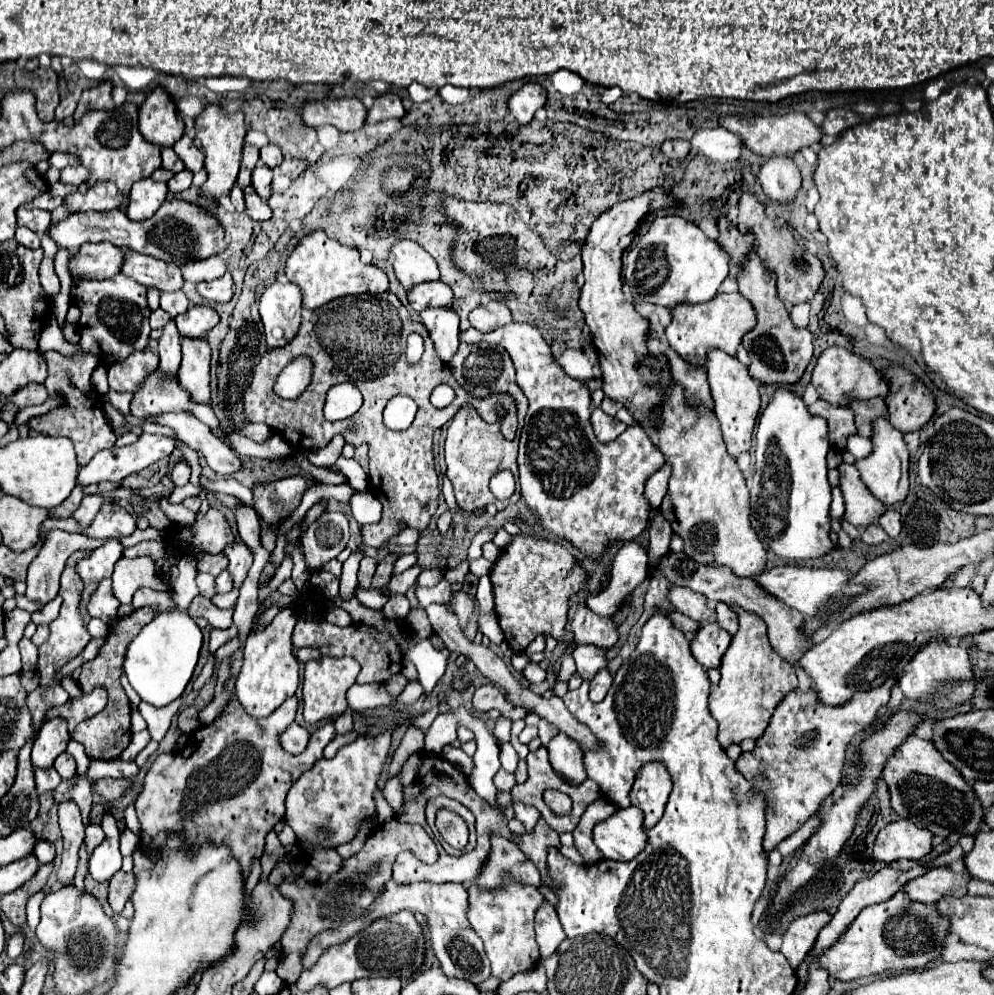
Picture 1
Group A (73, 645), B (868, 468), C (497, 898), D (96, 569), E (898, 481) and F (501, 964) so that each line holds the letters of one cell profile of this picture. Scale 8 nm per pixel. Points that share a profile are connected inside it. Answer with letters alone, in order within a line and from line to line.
A
B E
C F
D

